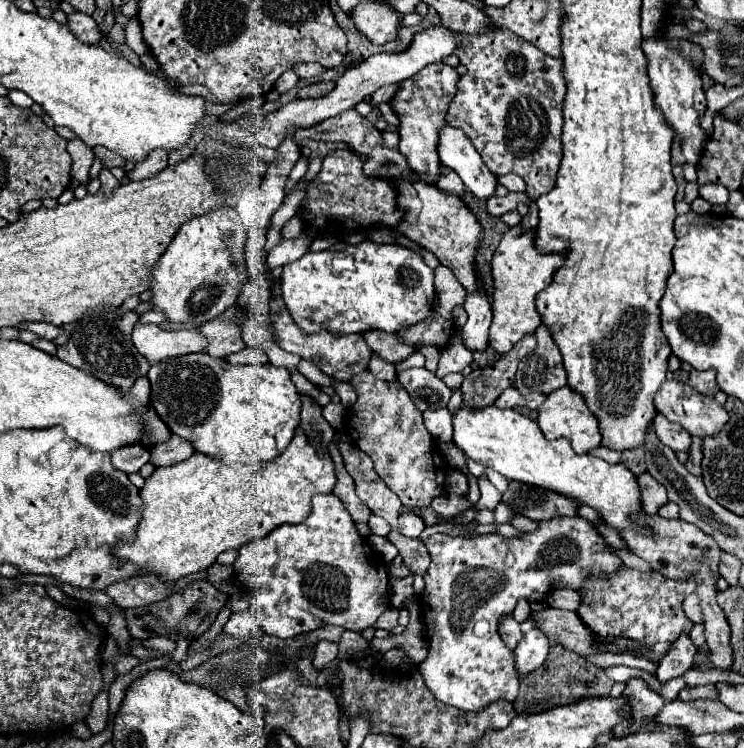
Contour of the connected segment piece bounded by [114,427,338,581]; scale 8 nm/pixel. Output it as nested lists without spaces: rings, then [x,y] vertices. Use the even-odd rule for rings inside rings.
[[[298,427],[290,445],[272,461],[260,465],[226,465],[216,457],[196,451],[182,463],[156,469],[140,489],[142,521],[136,531],[136,541],[114,545],[114,555],[154,571],[162,581],[176,581],[184,575],[210,567],[222,551],[238,549],[244,543],[262,539],[284,523],[304,521],[312,513],[312,497],[318,493],[332,493],[338,481],[332,457],[328,453],[320,455],[318,447],[320,433],[316,433],[310,441],[306,431]]]

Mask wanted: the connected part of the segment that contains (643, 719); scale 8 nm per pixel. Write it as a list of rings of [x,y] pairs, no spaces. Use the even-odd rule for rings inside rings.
[[[640,677],[628,679],[626,697],[630,699],[631,718],[641,727],[640,732],[653,732],[661,727],[654,719],[666,705],[666,701],[662,699],[660,693],[652,691],[644,679]]]

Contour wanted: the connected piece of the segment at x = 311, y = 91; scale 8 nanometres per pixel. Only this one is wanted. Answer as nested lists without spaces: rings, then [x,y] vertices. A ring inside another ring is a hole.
[[[328,81],[328,83],[312,83],[312,85],[302,87],[298,91],[298,99],[318,99],[318,97],[328,95],[332,89],[334,89],[332,81]]]

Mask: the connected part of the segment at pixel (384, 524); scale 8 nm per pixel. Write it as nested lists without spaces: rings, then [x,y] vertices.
[[[371,514],[369,518],[369,527],[372,534],[382,537],[387,537],[393,529],[385,519],[374,514]]]

